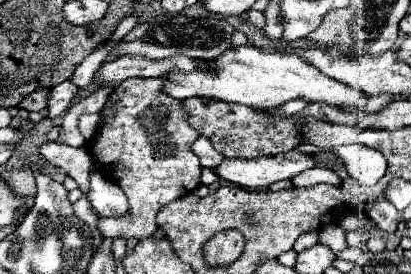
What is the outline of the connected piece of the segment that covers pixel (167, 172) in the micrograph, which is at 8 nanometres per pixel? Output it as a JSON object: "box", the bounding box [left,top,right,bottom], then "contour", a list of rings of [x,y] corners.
{"box":[90,76,202,238],"contour":[[[164,76],[126,78],[106,104],[106,110],[114,116],[100,118],[98,134],[90,144],[92,162],[126,192],[130,202],[130,218],[98,220],[98,230],[104,238],[150,238],[156,232],[156,214],[160,208],[200,186],[202,166],[192,152],[192,144],[202,134],[188,124],[182,100],[168,96],[164,84]]]}

